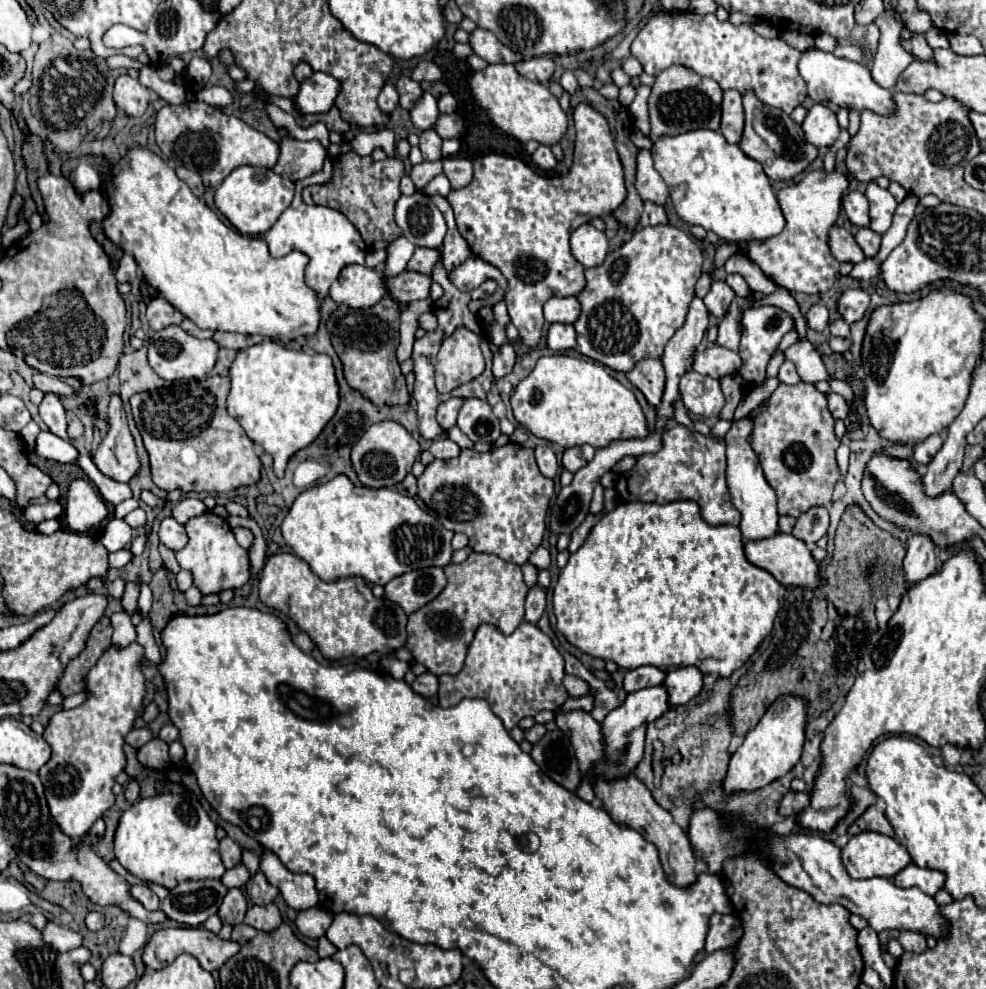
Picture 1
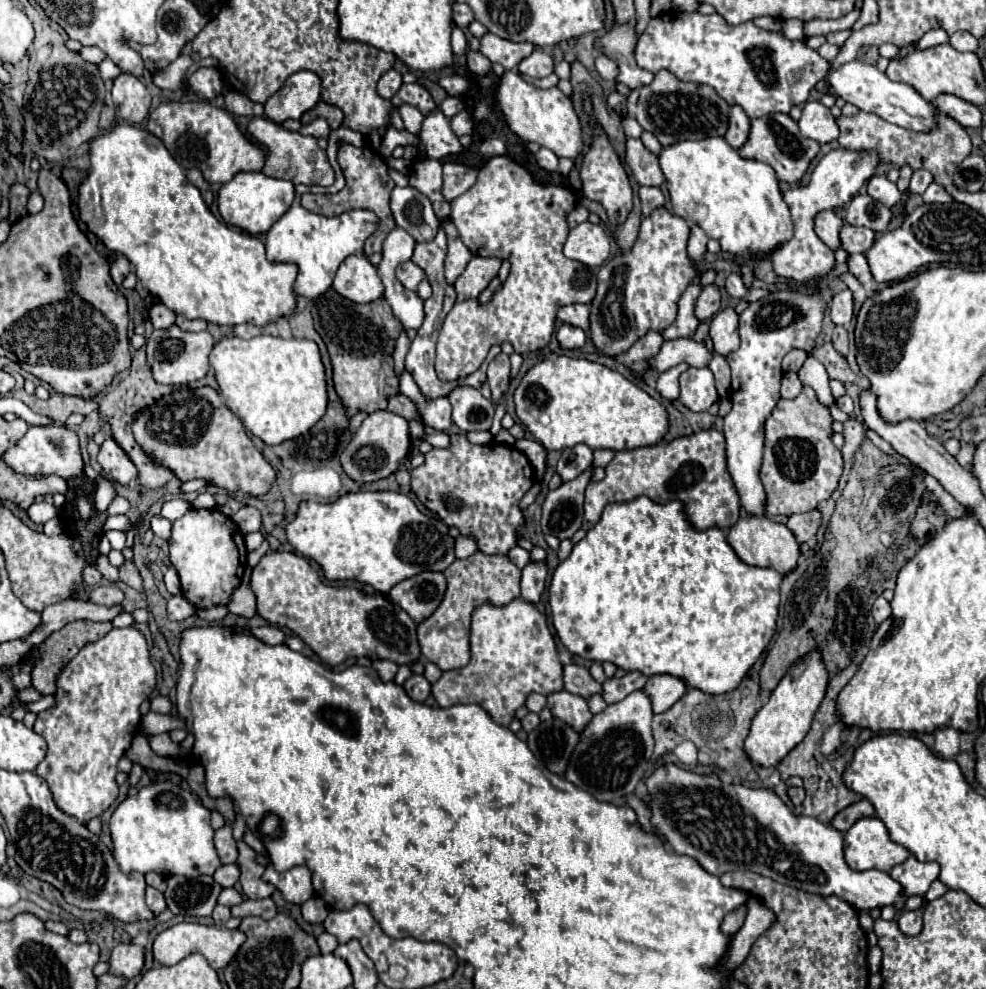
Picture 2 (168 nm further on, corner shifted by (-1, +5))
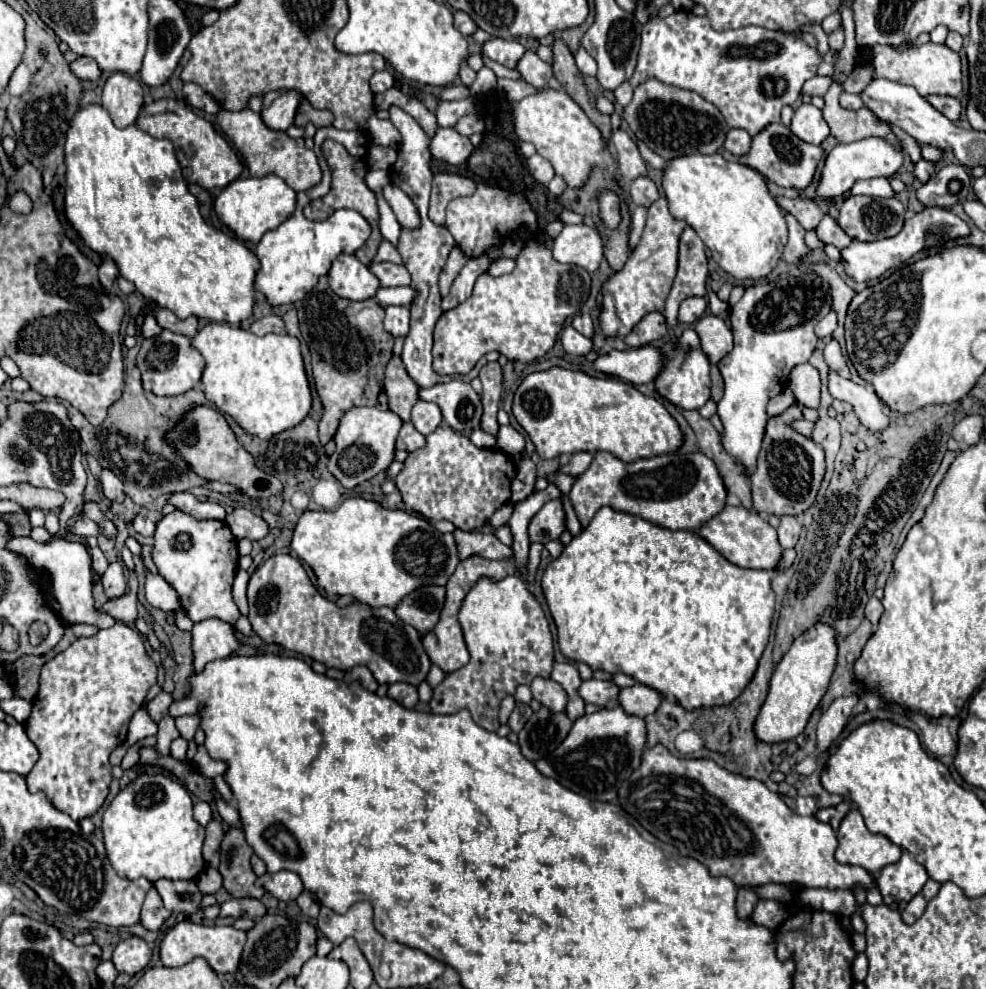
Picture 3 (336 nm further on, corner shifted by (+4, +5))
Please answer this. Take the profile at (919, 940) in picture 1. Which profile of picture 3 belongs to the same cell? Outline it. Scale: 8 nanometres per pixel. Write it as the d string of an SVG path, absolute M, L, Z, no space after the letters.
M919 893L919 895L915 895L915 897L909 901L909 905L905 907L905 911L901 911L901 919L903 919L903 923L907 923L907 925L915 923L915 921L923 915L925 905L927 905L925 897L923 897L921 893Z

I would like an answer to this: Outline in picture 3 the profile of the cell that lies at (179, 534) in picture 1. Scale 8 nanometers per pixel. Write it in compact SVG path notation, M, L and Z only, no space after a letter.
M137 515L137 517L133 519L133 529L135 529L139 535L151 537L151 535L155 533L155 527L157 527L157 525L155 525L151 519L143 517L143 515Z

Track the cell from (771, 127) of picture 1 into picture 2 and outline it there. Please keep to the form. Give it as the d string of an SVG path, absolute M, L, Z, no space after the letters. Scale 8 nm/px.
M772 113L760 119L752 121L752 129L750 129L750 137L744 143L744 147L740 149L740 155L744 159L756 159L762 163L768 163L774 171L778 181L786 181L786 183L798 183L804 173L808 171L808 165L812 163L812 159L818 155L820 145L812 139L806 139L800 129L798 123L786 115L786 113Z

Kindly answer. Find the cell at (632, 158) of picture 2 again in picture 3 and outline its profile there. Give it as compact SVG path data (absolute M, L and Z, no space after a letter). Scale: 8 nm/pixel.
M617 129L611 135L611 145L619 155L619 169L625 181L635 181L637 177L647 177L647 163L641 159L635 141L623 131Z

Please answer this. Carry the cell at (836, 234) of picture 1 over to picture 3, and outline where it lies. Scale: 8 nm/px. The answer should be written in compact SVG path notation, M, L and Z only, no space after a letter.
M779 197L777 203L781 205L781 209L789 211L791 215L795 215L797 221L803 225L803 229L807 229L807 231L815 231L819 221L825 215L821 211L821 207L813 199L787 199L787 197Z

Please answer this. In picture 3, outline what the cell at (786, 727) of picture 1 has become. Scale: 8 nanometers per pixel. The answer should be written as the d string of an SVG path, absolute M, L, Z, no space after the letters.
M813 625L807 633L795 639L791 649L783 655L781 663L775 667L767 699L755 719L755 737L763 743L791 741L803 733L813 709L819 705L821 697L829 687L829 679L835 669L837 643L835 633L829 625Z

